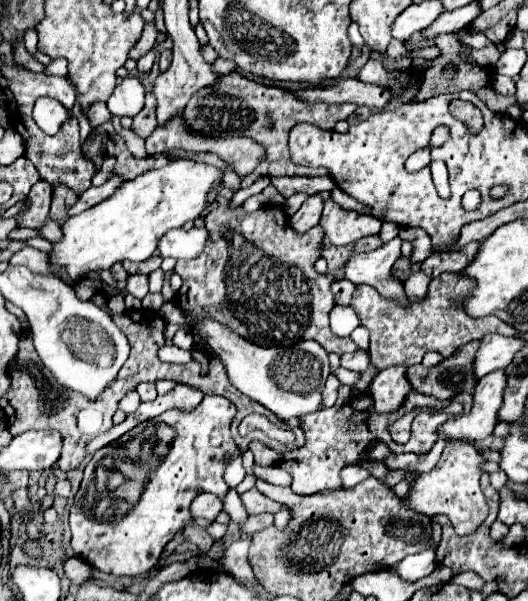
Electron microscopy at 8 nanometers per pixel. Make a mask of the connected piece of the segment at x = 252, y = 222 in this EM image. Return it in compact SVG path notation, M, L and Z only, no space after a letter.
M224 196L216 198L218 208L206 214L206 230L208 242L200 256L192 260L178 260L176 274L182 276L184 284L176 294L176 300L188 312L210 316L230 330L238 332L242 338L258 344L258 346L290 346L302 340L316 340L328 352L344 354L356 352L358 346L350 338L338 338L332 334L328 324L328 314L334 308L334 298L330 292L332 282L342 280L342 270L334 274L318 274L314 270L314 262L320 256L322 248L322 226L317 225L304 236L298 236L288 226L288 218L284 208L280 206L262 206L256 212L244 212L242 208L230 208Z

